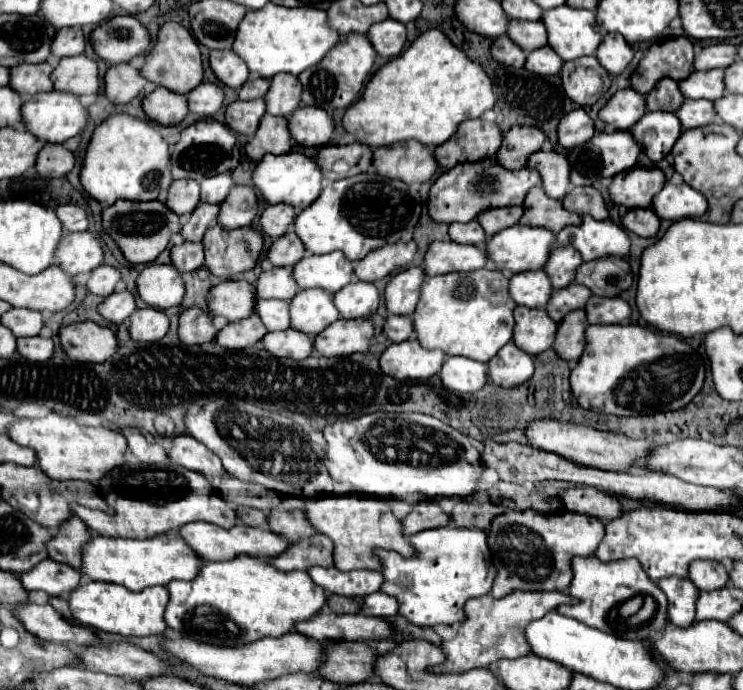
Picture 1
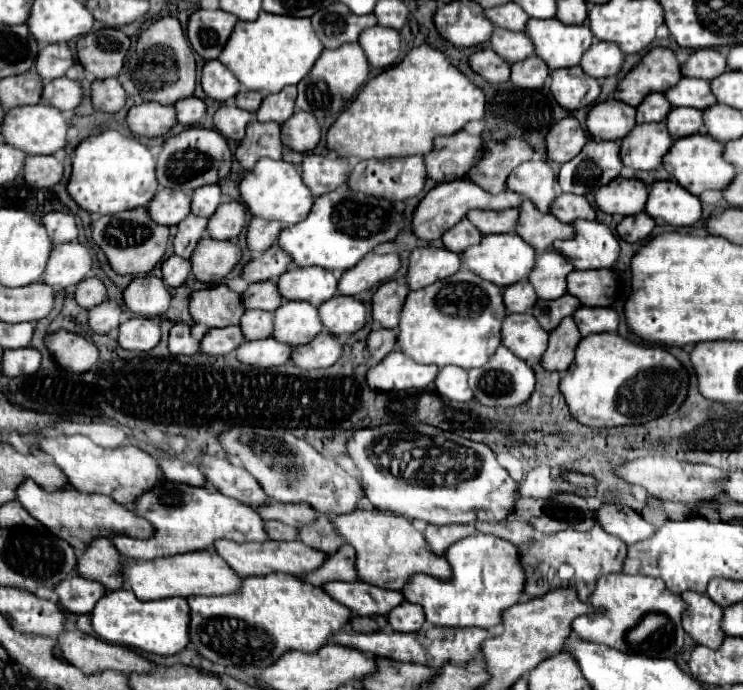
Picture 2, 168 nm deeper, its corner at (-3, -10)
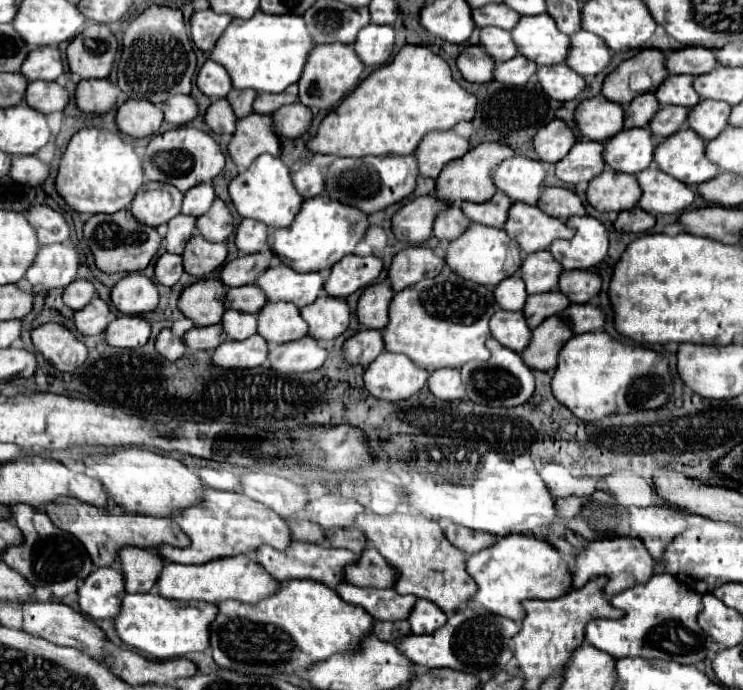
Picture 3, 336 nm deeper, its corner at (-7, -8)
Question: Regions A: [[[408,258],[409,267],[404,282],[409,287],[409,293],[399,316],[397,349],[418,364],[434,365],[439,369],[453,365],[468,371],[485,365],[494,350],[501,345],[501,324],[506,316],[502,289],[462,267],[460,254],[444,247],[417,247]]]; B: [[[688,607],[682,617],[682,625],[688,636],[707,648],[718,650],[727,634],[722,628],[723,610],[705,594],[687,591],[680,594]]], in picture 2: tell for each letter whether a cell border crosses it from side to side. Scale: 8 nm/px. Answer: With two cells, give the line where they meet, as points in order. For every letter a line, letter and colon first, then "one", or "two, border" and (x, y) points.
A: two, border (462, 267), (458, 268), (451, 275), (409, 291)
B: one

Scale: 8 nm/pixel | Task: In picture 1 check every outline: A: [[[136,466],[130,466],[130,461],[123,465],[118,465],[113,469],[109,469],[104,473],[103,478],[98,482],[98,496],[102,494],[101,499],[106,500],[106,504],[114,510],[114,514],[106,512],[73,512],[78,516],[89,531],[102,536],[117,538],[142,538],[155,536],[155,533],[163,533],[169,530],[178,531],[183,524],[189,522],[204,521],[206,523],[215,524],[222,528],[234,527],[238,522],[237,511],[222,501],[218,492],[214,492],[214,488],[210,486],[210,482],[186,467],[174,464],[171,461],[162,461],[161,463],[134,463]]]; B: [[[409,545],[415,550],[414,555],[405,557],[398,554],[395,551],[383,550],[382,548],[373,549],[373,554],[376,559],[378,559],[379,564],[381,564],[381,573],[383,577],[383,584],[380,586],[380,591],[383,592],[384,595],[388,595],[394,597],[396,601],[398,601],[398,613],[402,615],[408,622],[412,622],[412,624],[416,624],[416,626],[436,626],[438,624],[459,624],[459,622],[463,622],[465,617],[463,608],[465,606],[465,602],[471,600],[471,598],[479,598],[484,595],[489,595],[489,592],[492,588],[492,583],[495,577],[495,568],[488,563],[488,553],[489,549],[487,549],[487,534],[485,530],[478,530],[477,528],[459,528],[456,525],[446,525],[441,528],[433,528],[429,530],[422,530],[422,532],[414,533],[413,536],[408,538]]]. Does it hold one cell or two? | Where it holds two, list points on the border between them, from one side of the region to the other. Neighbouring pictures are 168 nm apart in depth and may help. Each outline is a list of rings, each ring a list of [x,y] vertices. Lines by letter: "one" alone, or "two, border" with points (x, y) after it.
A: one
B: one

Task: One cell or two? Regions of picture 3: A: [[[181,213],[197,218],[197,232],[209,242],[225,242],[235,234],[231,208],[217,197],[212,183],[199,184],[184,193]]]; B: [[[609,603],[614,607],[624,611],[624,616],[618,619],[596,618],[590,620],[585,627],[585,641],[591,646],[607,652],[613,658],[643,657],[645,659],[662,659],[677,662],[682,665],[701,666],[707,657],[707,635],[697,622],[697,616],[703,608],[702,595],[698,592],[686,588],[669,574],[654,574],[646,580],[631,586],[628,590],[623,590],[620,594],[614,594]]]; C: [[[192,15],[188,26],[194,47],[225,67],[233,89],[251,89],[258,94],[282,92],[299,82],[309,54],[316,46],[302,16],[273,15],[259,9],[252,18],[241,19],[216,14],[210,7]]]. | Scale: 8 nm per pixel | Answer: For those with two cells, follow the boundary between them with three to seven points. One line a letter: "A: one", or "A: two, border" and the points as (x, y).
A: two, border (218, 197), (212, 202), (207, 211), (197, 218)
B: one
C: two, border (234, 17), (216, 41), (210, 51), (210, 56)

